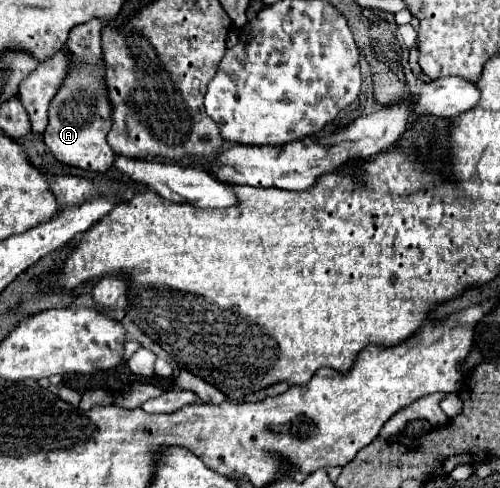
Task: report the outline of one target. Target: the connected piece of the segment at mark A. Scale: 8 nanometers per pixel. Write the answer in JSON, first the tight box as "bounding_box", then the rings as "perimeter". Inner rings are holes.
{"bounding_box":[43,19,115,173],"perimeter":[[[91,19],[89,23],[77,25],[69,33],[67,55],[71,61],[71,73],[63,79],[57,95],[49,103],[49,125],[43,131],[43,141],[53,153],[53,157],[69,167],[105,173],[113,167],[115,151],[107,143],[107,133],[111,131],[111,103],[107,95],[107,79],[105,63],[101,53],[101,29],[103,23],[99,19]]]}

